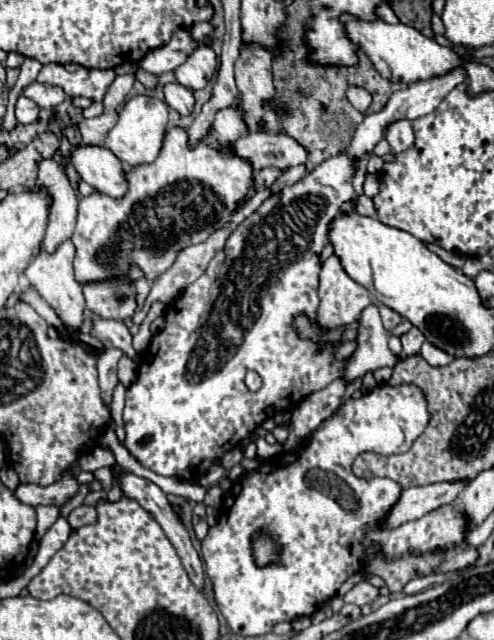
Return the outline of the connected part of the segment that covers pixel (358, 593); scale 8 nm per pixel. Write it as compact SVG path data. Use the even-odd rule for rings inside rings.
M358 583L356 587L352 587L346 595L344 595L344 603L354 603L358 607L372 603L378 597L378 589L372 587L370 583Z

